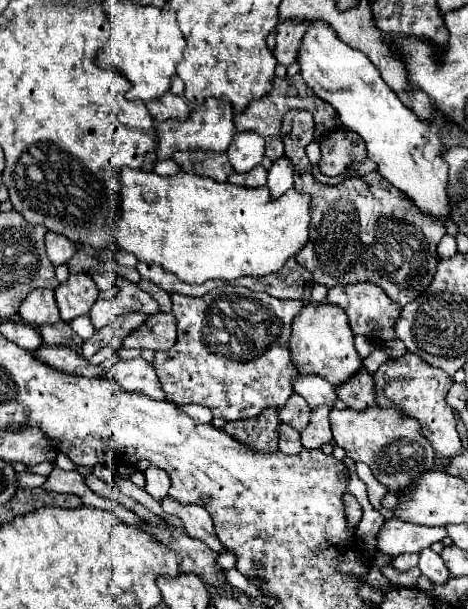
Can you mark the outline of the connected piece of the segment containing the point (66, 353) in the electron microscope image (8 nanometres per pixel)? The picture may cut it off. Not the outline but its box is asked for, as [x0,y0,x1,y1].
[34,345,104,377]

